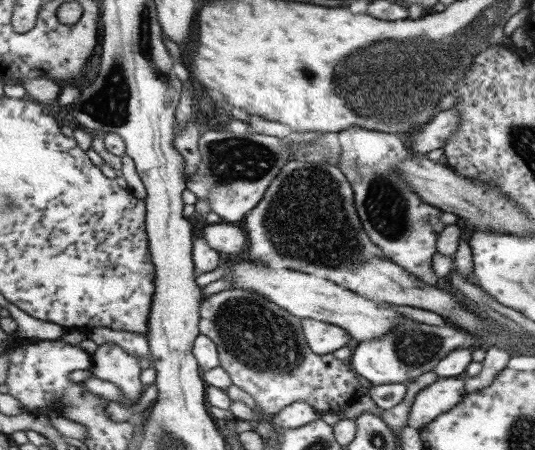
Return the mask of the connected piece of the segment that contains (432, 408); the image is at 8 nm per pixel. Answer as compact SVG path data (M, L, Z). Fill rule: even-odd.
M461 377L435 379L415 394L406 426L420 429L439 414L453 408L465 393Z

